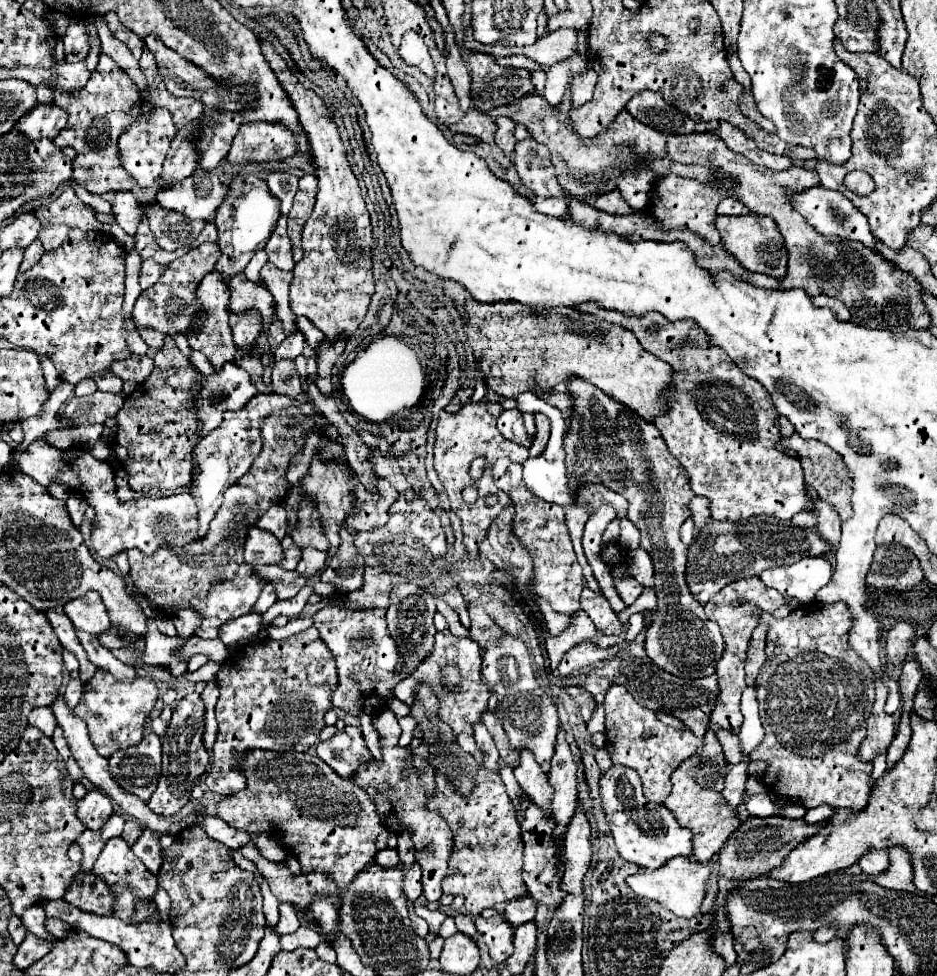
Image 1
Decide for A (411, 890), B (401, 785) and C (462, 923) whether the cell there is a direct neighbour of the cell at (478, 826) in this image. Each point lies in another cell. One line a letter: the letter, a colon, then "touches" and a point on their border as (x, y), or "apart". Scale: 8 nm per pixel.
A: apart
B: touches (441, 818)
C: touches (468, 913)

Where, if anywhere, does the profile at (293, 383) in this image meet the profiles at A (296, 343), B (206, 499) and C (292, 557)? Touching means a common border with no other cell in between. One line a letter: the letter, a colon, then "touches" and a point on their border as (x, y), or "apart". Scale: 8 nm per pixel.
A: touches (285, 359)
B: touches (287, 396)
C: apart

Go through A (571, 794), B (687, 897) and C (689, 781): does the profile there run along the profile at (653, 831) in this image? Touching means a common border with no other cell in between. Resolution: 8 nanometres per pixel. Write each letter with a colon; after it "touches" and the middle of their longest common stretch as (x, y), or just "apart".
A: apart
B: touches (667, 861)
C: touches (682, 826)

